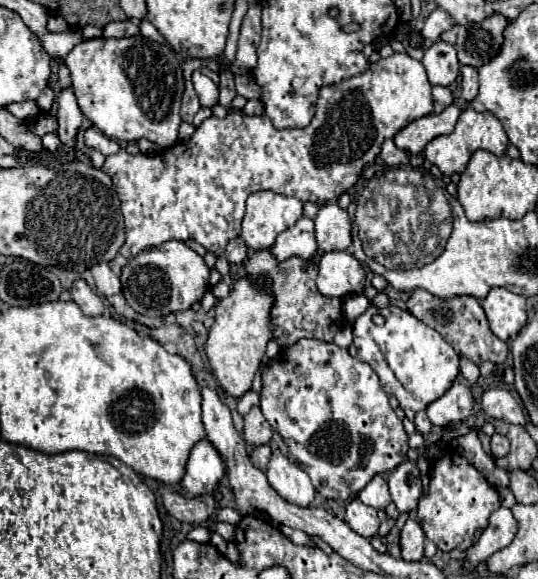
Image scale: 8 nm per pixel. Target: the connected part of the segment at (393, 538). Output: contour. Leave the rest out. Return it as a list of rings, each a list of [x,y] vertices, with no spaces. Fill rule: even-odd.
[[[400,514],[400,518],[396,520],[394,528],[390,530],[390,534],[386,536],[386,546],[388,546],[388,552],[394,556],[394,558],[400,558],[400,530],[404,526],[404,522],[408,520],[408,514]]]

